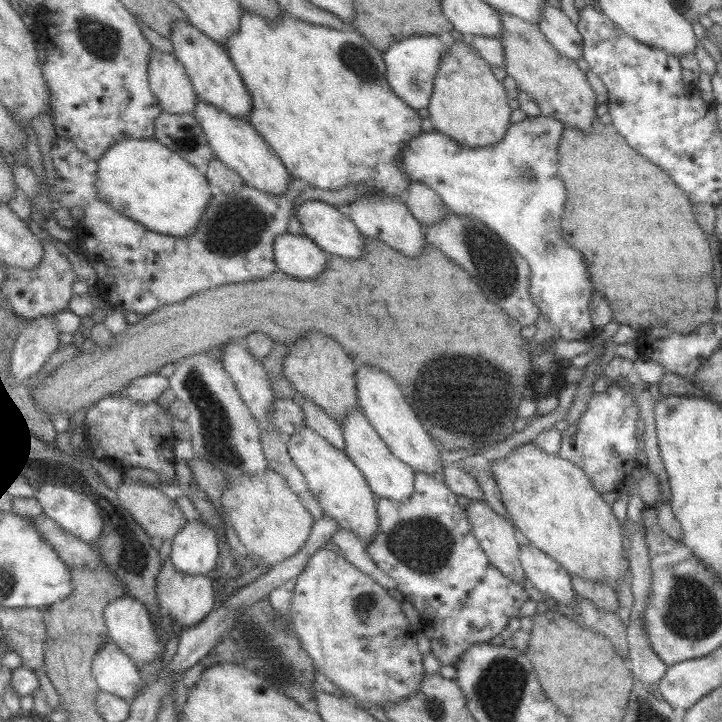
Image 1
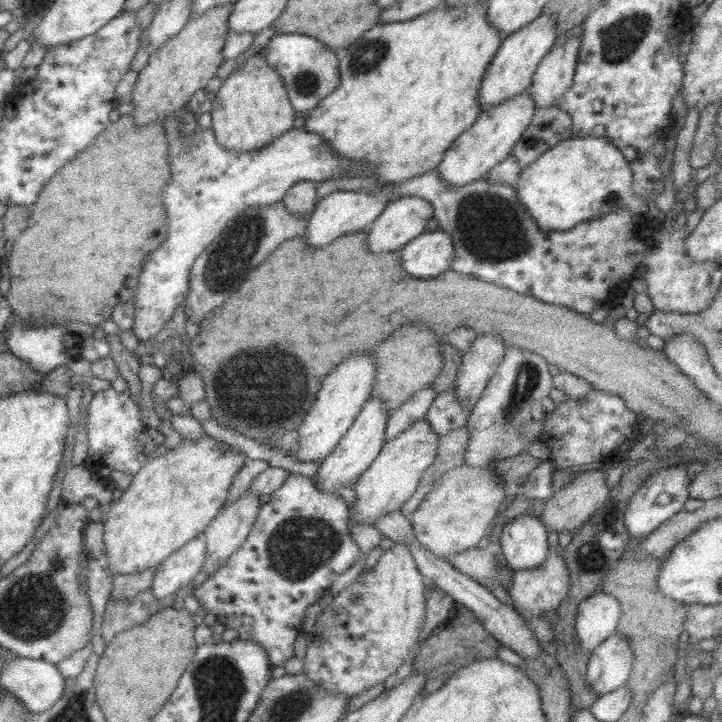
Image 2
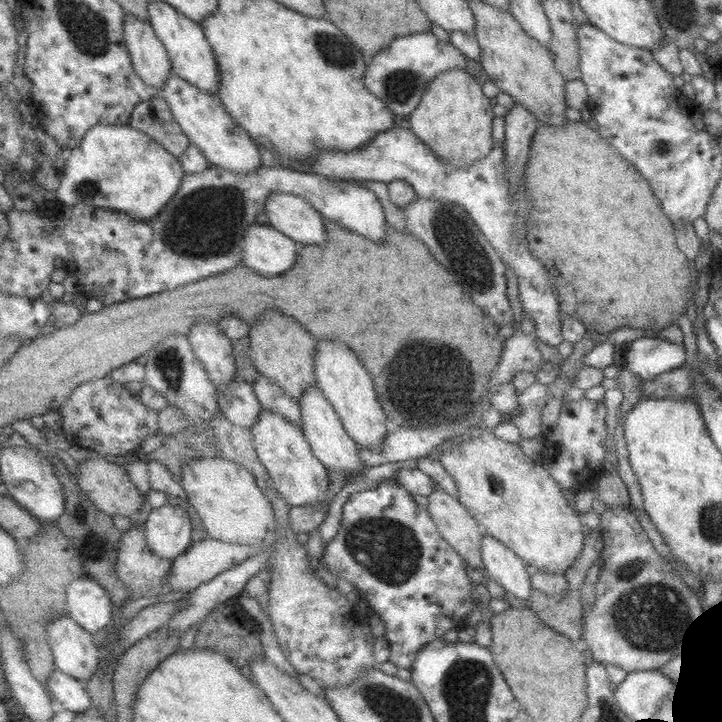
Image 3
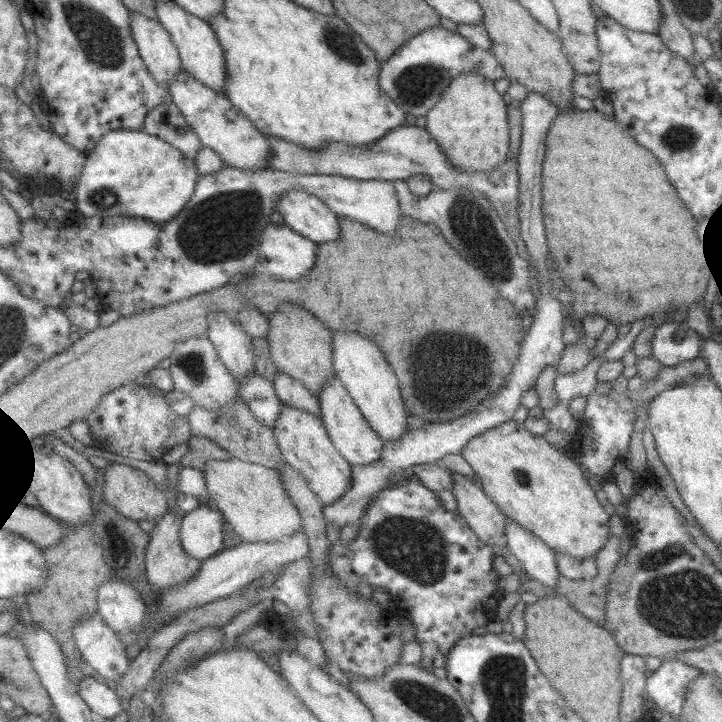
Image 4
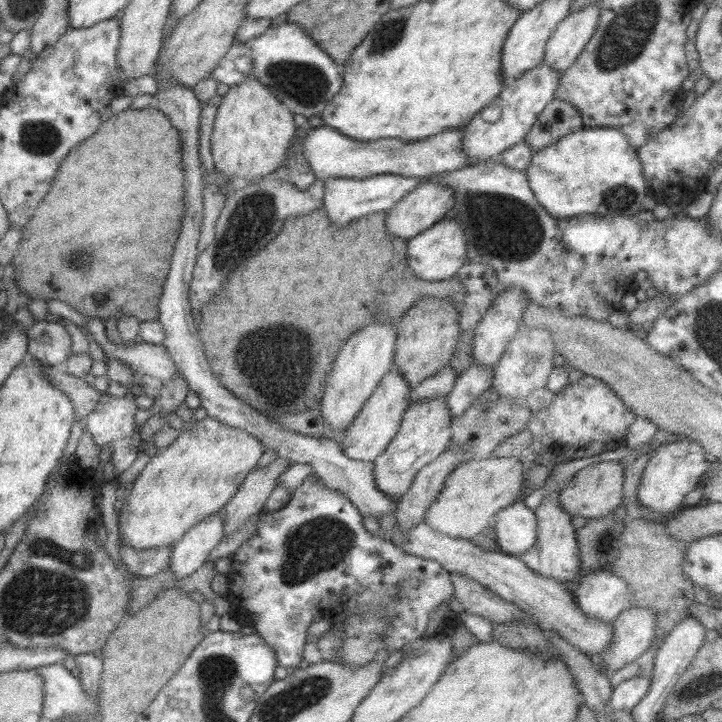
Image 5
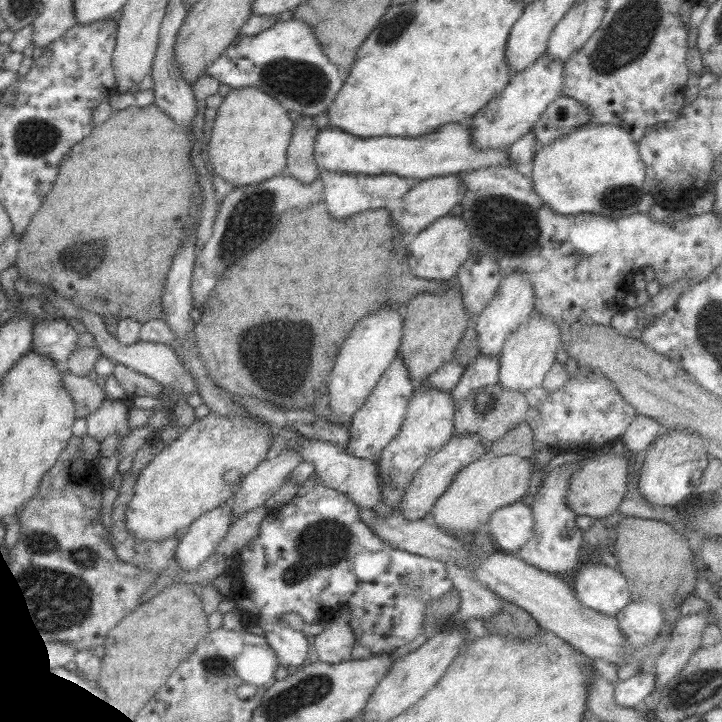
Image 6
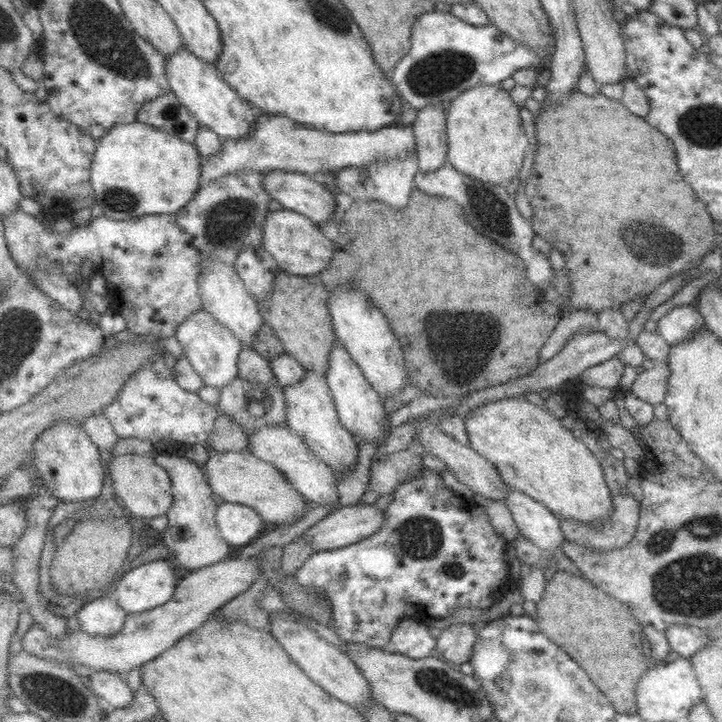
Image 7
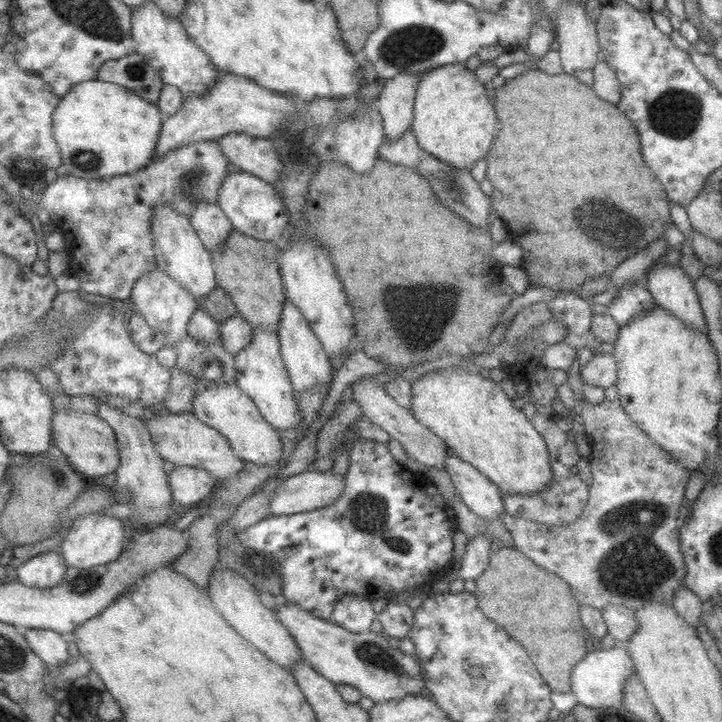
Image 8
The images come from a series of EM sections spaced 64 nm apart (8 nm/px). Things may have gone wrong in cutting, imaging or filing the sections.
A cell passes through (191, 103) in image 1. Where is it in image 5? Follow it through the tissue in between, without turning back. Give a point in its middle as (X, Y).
(566, 39)

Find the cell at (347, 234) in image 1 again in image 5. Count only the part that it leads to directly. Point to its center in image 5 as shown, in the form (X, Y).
(415, 211)

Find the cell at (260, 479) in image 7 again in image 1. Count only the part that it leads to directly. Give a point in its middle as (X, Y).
(271, 521)

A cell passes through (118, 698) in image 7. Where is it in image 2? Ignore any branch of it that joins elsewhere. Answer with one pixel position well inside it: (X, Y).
(607, 708)

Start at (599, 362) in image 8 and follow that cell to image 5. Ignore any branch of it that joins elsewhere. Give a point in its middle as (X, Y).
(85, 397)

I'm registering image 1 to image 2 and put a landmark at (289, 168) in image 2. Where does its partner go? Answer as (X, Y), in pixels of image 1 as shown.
(432, 168)

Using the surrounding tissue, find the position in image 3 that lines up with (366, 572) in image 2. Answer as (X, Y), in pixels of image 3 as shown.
(323, 571)

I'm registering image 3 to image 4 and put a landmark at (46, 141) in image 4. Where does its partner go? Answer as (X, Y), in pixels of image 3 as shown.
(29, 129)

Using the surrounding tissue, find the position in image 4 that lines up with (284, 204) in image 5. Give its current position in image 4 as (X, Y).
(437, 204)

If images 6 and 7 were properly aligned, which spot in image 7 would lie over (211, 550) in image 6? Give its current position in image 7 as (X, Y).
(534, 542)

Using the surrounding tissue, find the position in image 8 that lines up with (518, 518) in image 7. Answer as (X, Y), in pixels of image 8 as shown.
(466, 496)

